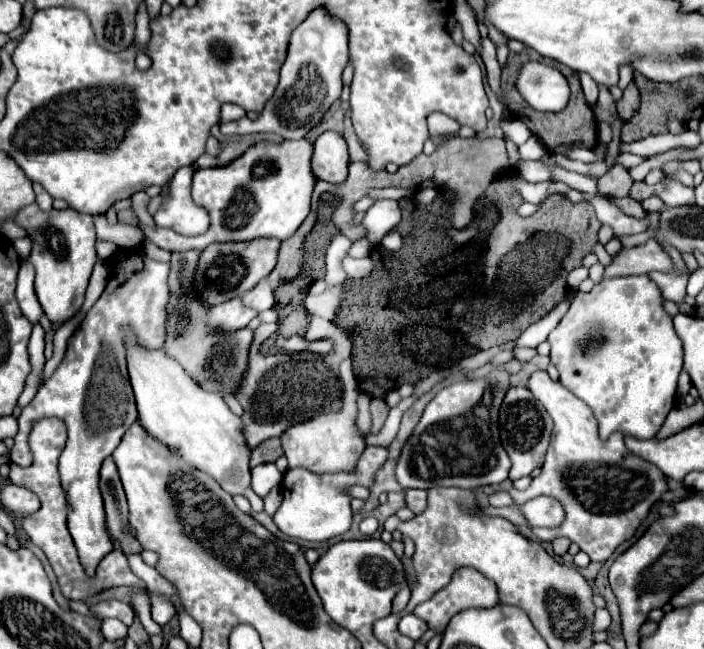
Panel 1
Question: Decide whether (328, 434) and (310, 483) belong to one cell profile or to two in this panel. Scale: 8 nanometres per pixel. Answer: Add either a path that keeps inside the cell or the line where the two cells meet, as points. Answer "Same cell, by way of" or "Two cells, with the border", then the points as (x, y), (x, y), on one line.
Two cells, with the border (288, 468), (305, 467), (308, 468), (308, 471), (320, 475), (352, 472), (366, 446)

